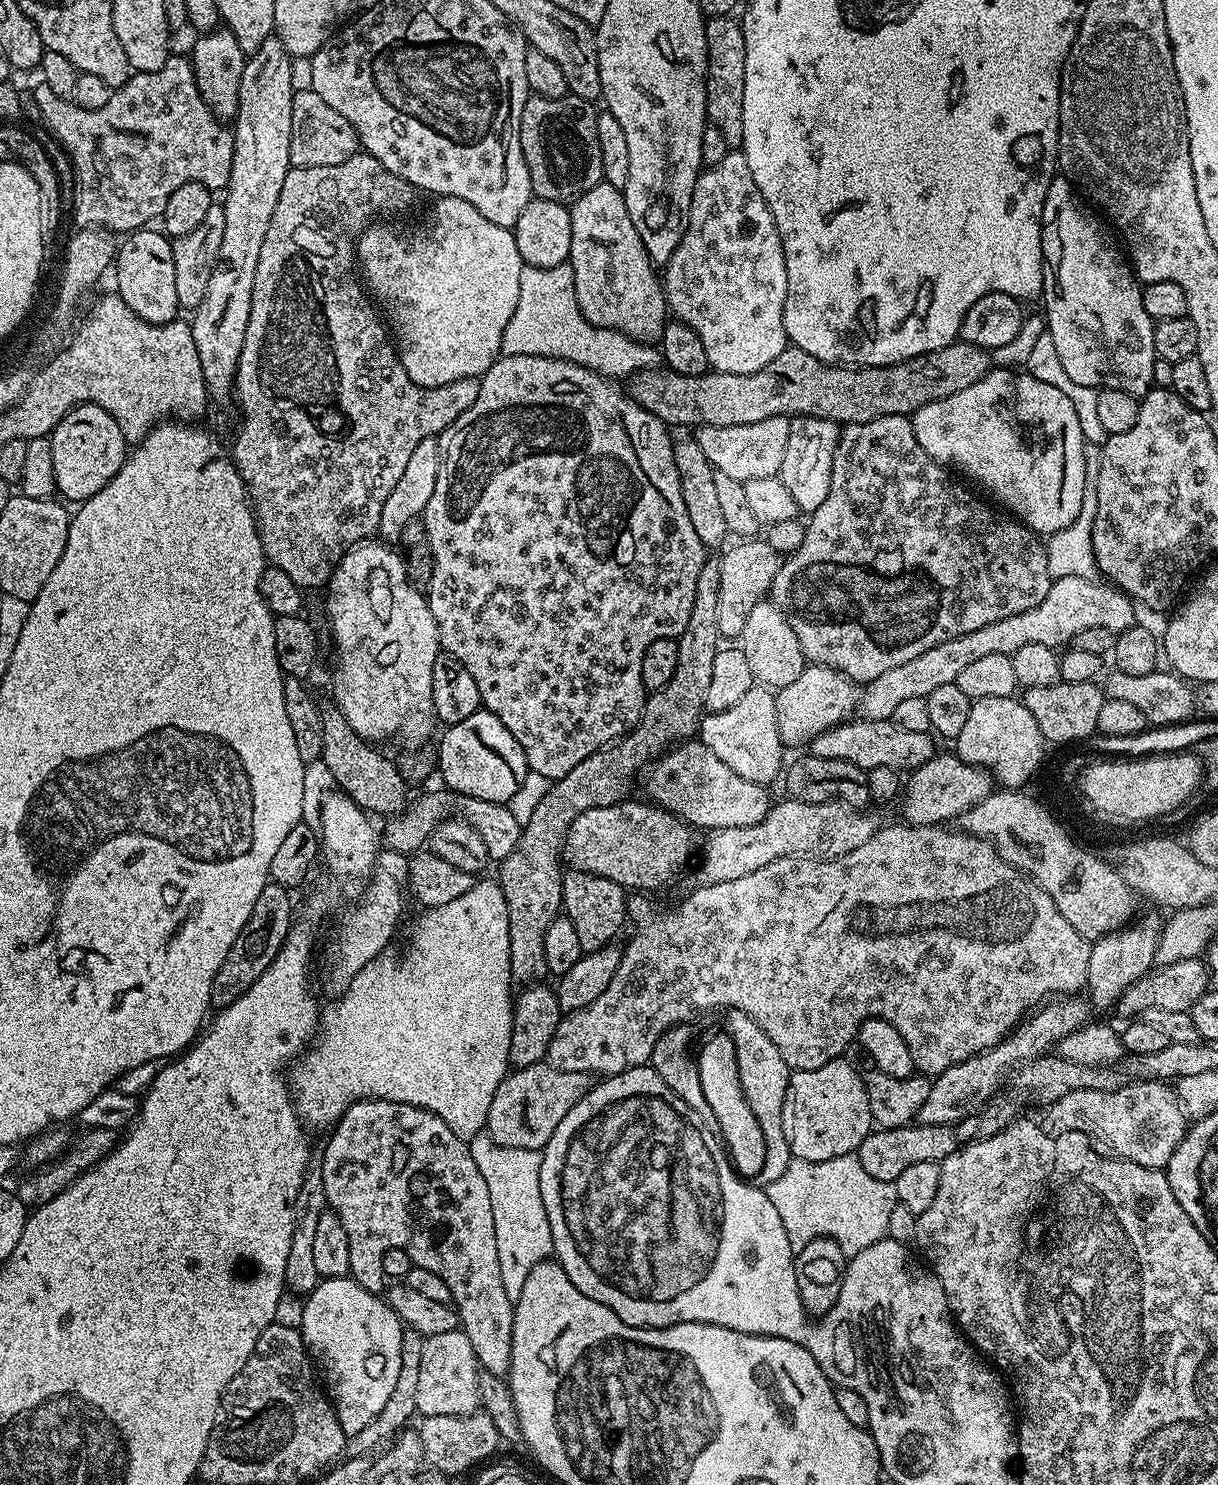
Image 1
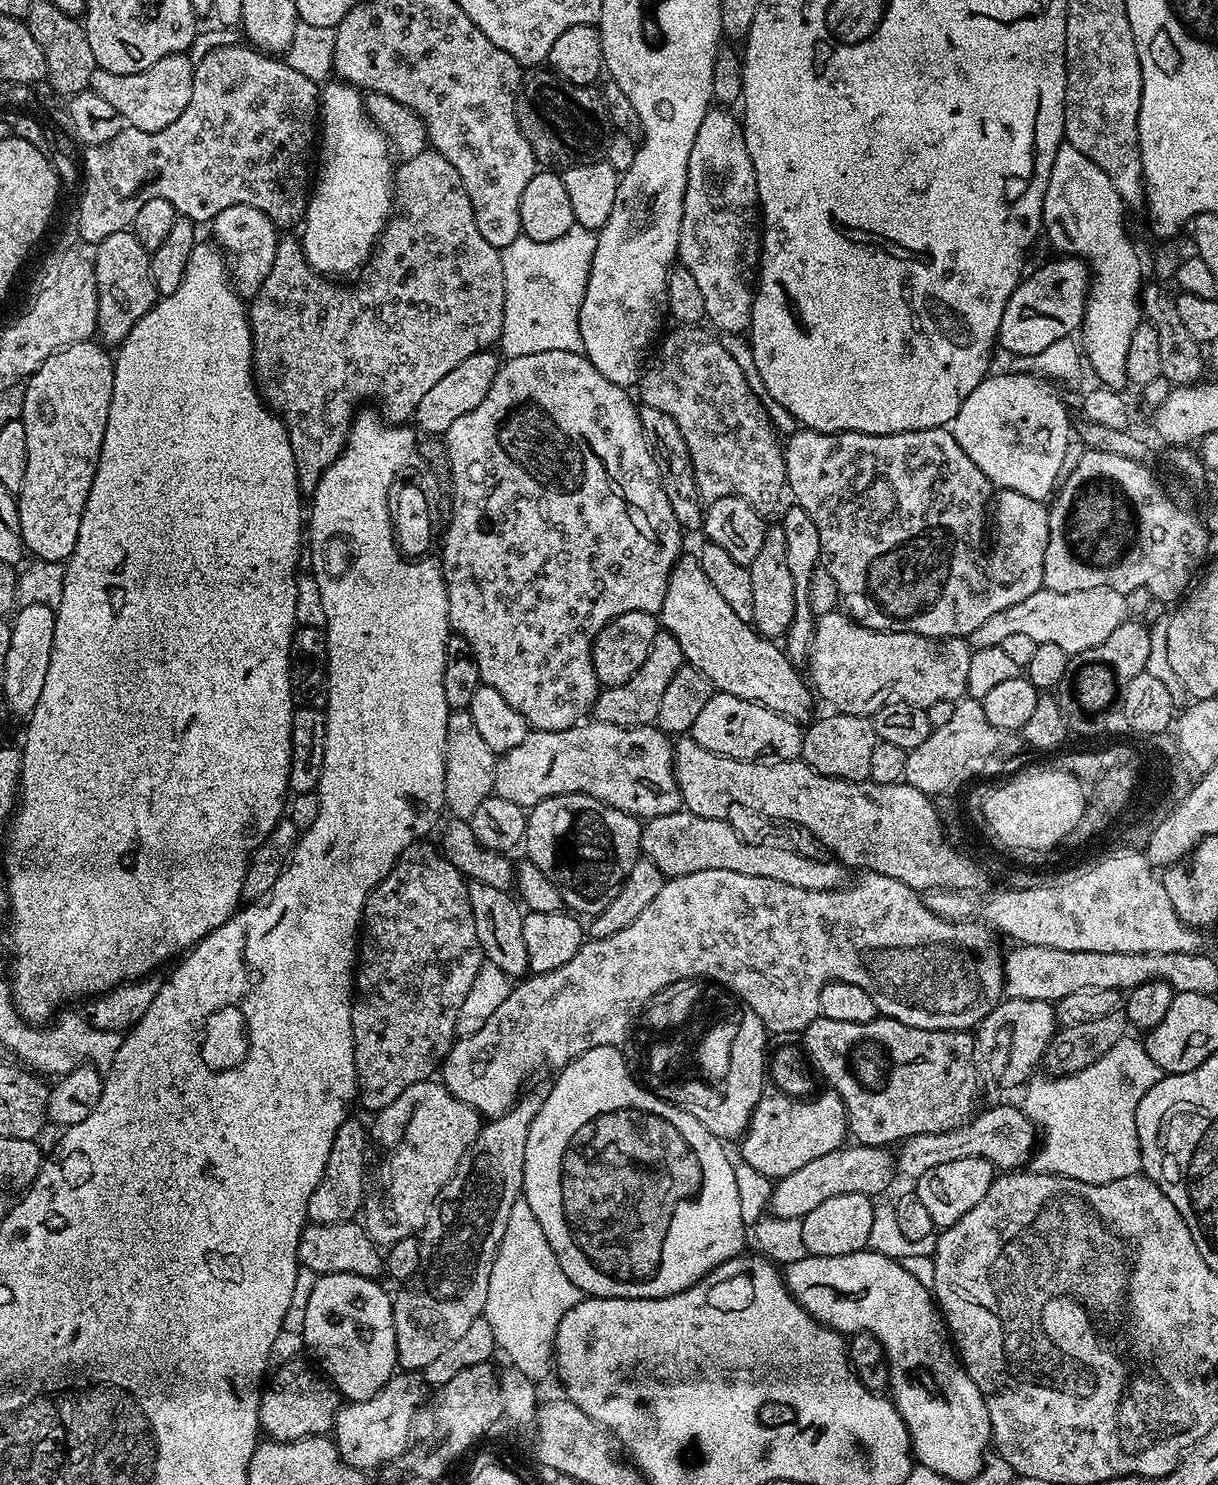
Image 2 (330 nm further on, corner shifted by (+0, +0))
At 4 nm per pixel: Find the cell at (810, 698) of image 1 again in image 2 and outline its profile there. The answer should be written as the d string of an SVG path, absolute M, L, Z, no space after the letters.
M837 610L816 617L806 672L815 695L833 704L835 711L871 718L892 700L928 709L934 702L961 699L968 691L966 678L973 651L964 638L933 640L909 632L879 632L854 623Z

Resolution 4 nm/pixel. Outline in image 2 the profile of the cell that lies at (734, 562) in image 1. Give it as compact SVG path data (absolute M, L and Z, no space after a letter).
M658 630L654 634L654 642L650 646L650 654L646 654L646 662L622 686L604 688L596 698L594 716L601 724L613 724L623 728L642 728L651 725L658 714L658 706L662 702L662 694L666 691L666 685L678 670L684 667L686 661L682 654L682 646L678 646L678 638L674 634Z

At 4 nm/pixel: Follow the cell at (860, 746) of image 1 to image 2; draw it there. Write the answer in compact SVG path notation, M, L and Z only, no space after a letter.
M681 555L673 568L658 620L663 631L678 638L685 661L710 678L713 689L752 700L788 720L808 722L813 719L814 692L801 669L788 659L787 651L775 639L761 636L749 621L738 618L738 614L730 610L722 594L718 594L710 578L706 578L706 570L702 570L695 555Z

